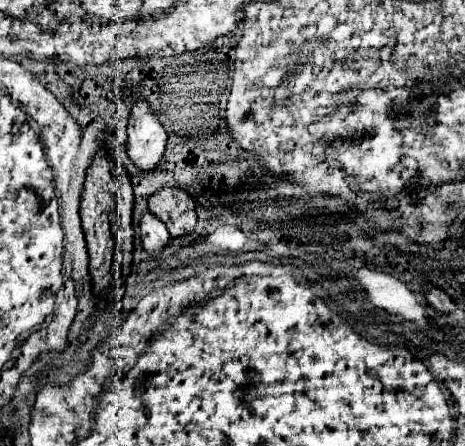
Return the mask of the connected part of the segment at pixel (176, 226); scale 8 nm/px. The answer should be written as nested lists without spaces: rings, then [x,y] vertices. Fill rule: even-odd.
[[[163,186],[163,190],[149,198],[149,210],[165,222],[171,236],[183,236],[195,230],[195,202],[185,190]]]

